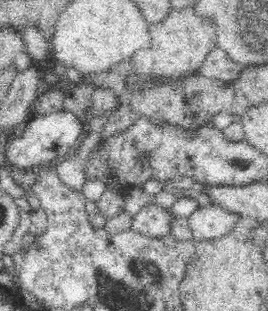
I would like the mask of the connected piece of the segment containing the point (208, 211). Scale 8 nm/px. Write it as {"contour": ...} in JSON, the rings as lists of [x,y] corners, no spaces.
{"contour":[[[211,203],[205,207],[198,206],[187,216],[187,226],[191,230],[193,240],[197,242],[216,239],[217,236],[225,234],[233,222],[235,222],[233,214]]]}

